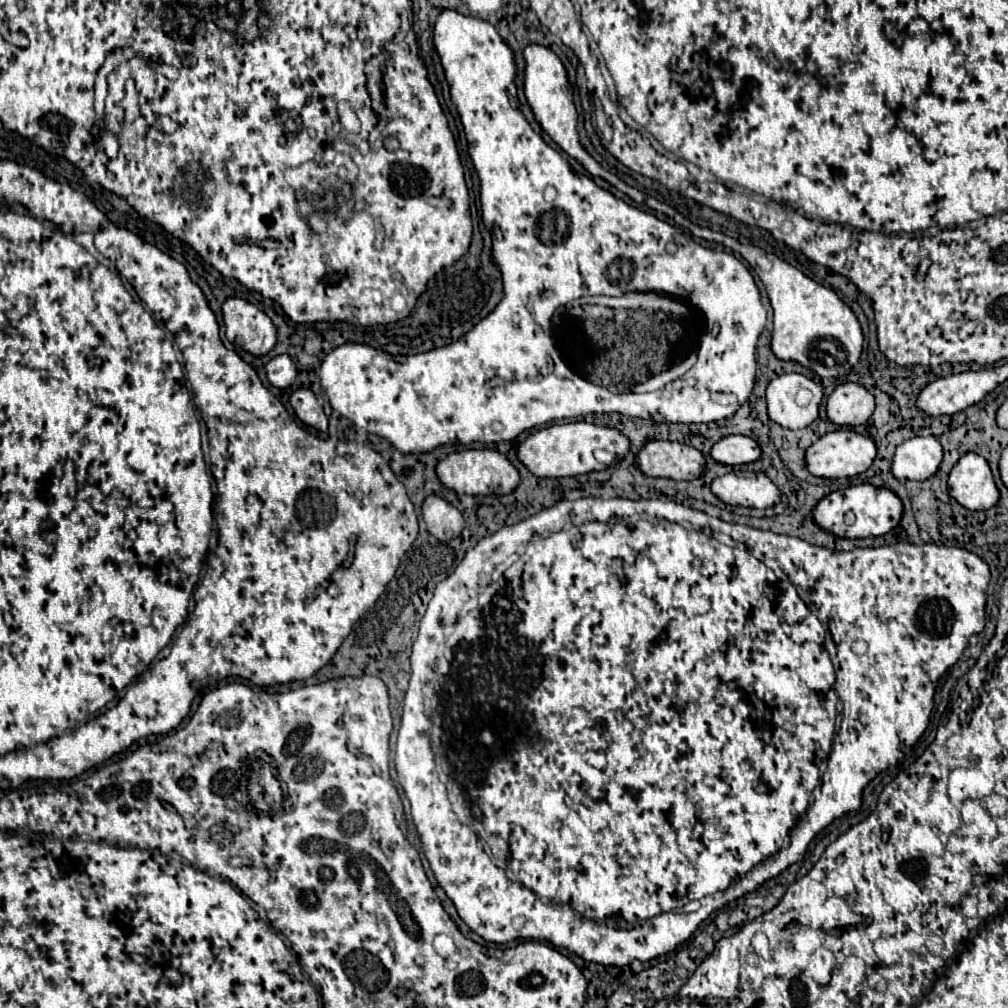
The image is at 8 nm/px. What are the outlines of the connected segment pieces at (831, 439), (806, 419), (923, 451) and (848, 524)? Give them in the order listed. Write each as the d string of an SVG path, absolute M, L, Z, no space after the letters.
M838 429L834 433L826 433L816 443L812 443L804 453L804 463L814 477L838 479L838 477L852 477L864 473L876 457L876 445L870 437L864 437L852 429Z
M784 373L768 383L766 403L770 421L784 429L802 429L818 417L822 387L800 373Z
M912 437L898 445L892 459L892 475L898 481L924 481L942 461L942 445L936 437Z
M864 483L826 495L816 503L812 517L820 529L836 537L844 537L844 539L878 537L878 535L886 535L890 529L894 529L900 523L902 501L890 489L884 487L878 489L870 483Z

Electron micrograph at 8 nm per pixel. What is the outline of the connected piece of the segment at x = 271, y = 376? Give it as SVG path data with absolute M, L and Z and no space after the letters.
M276 355L266 363L268 381L278 389L288 389L296 379L296 365L290 355Z

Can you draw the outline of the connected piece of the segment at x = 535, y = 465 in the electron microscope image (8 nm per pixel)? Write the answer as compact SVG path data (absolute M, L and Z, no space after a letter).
M586 421L548 425L528 435L518 445L516 455L528 467L528 471L536 477L570 477L570 475L582 475L588 471L600 471L600 469L606 469L606 465L602 467L602 463L594 459L592 455L594 449L606 449L618 457L624 457L628 451L628 439L620 431L612 429L612 433L604 433L604 429L610 429L610 427L600 427Z

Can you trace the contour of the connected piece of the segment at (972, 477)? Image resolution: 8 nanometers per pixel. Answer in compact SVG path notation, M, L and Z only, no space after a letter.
M966 453L958 459L950 471L948 489L950 495L970 511L990 509L1000 497L986 459L976 453Z

